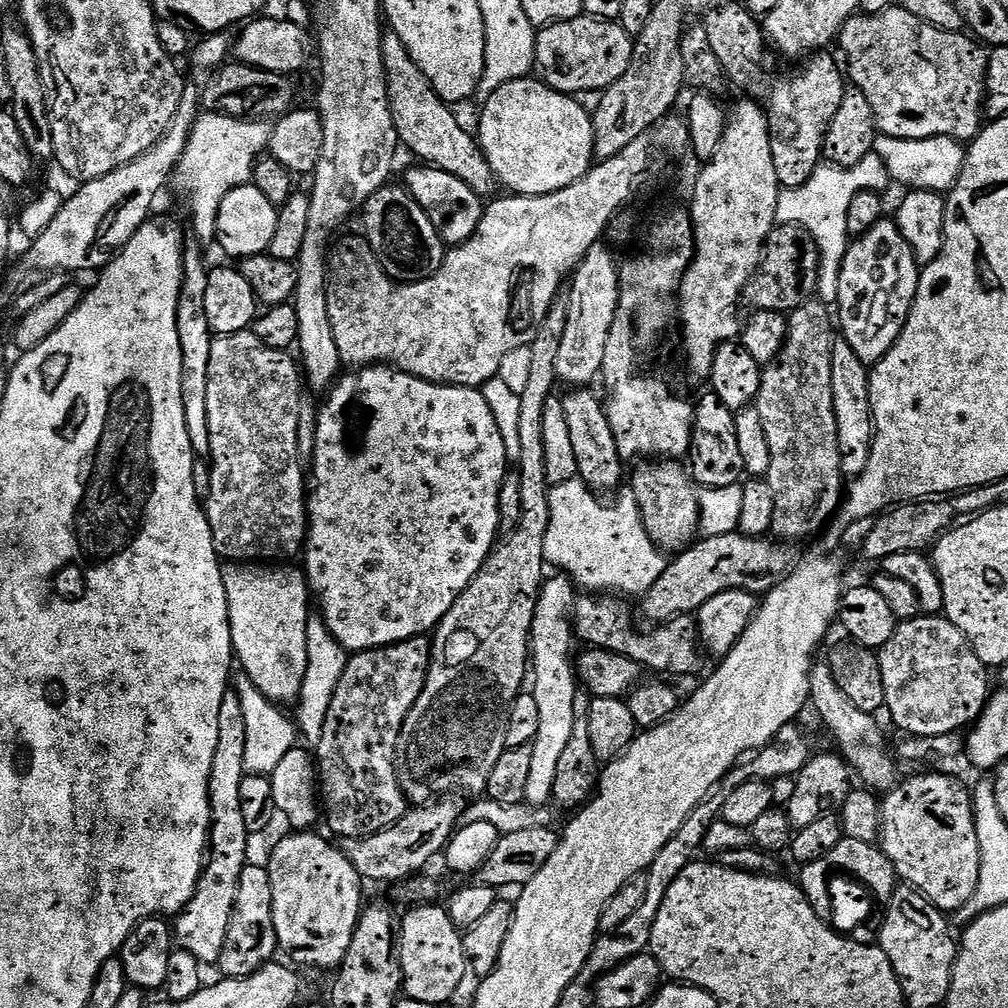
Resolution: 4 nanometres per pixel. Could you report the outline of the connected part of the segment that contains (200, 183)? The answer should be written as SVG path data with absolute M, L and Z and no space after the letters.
M201 111L197 116L186 150L176 167L174 184L176 180L177 190L184 192L188 199L198 239L215 241L222 198L226 198L230 190L252 183L254 166L268 152L272 127L271 123L263 120L236 120L219 112Z

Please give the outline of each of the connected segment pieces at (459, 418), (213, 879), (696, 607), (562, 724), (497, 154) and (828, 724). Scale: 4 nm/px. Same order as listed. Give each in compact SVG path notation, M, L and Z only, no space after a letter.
M369 366L359 370L349 371L347 374L341 375L336 383L332 385L327 393L324 405L319 405L318 415L316 417L316 450L315 458L310 466L310 476L316 479L316 485L311 485L308 501L308 539L306 547L302 553L303 571L308 578L308 586L313 597L320 599L319 615L324 617L326 626L330 630L330 634L338 641L344 651L349 654L358 652L368 652L372 648L389 648L391 644L401 644L404 640L412 640L415 636L424 636L431 633L436 625L440 623L441 618L450 610L450 606L454 606L454 602L464 591L470 586L470 582L478 574L478 570L486 562L486 558L492 553L494 545L498 540L500 532L500 519L498 518L498 494L500 487L504 481L504 477L510 471L510 444L506 437L498 430L498 422L494 422L494 414L490 414L490 406L486 406L486 398L483 391L478 388L458 388L454 384L431 384L417 376L411 376L405 372L400 372L394 366Z
M230 690L222 698L222 710L218 710L218 750L214 750L214 766L208 783L208 801L212 807L212 827L208 833L210 851L190 902L174 920L174 940L179 951L194 954L204 966L215 965L220 959L226 930L230 930L230 914L234 914L234 902L238 898L238 878L242 878L242 870L250 863L250 833L242 819L241 805L245 762L246 714L242 712L240 696Z
M739 530L730 534L718 534L717 536L704 536L697 539L695 543L684 549L675 557L676 560L665 567L664 572L650 586L650 590L644 593L644 616L652 620L653 625L664 624L675 616L690 616L699 612L710 598L715 598L726 590L746 590L753 594L766 594L774 586L778 586L788 576L794 567L794 559L787 552L783 543L772 538L761 538L759 536L743 536Z
M552 574L540 587L540 597L534 610L532 638L530 641L530 676L536 679L530 684L534 702L538 702L538 734L531 742L530 779L526 786L526 801L532 806L544 806L551 801L554 790L554 777L558 771L558 762L566 751L566 742L570 742L570 733L574 730L574 698L578 691L578 677L574 667L574 629L572 627L572 605L578 599L578 588L567 575Z
M525 78L506 82L488 100L483 101L484 113L480 116L478 139L480 148L490 162L497 181L504 184L509 193L517 196L541 196L554 190L562 190L578 182L593 167L595 152L595 130L593 113L579 104L579 99L548 87L540 78Z
M828 662L813 663L812 673L808 676L810 682L810 701L818 708L823 727L836 739L839 755L848 761L849 768L858 777L863 787L877 793L886 794L898 783L896 776L897 757L893 749L888 748L884 741L884 732L880 729L877 717L863 712L843 692L840 684L836 681Z

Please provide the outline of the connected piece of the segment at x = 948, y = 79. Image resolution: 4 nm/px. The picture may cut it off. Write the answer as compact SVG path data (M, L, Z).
M893 6L882 10L882 14L851 16L839 34L838 48L844 51L843 63L851 87L866 94L874 110L879 135L903 140L945 136L957 142L971 142L980 135L986 116L988 52L971 35L935 28L922 18L914 18L910 10Z

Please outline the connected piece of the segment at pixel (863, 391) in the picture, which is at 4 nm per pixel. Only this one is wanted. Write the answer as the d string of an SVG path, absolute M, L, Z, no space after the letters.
M842 338L832 341L830 354L830 386L834 394L834 422L838 422L838 458L840 459L840 475L844 478L855 478L866 470L866 462L870 462L872 439L876 433L876 424L872 421L870 406L870 368L863 364L850 350L850 346Z

